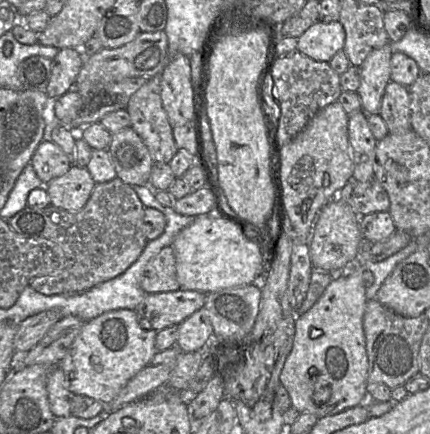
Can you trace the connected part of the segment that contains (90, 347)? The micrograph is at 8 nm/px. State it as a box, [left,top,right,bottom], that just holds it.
[57,309,158,405]

